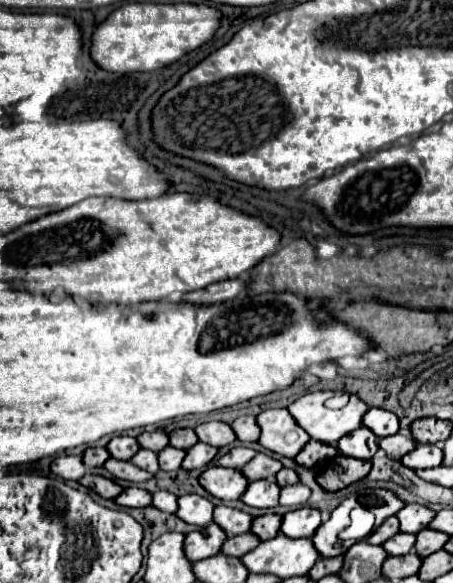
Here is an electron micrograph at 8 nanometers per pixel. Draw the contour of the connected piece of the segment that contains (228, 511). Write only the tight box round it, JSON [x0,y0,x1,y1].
[214,506,254,536]

